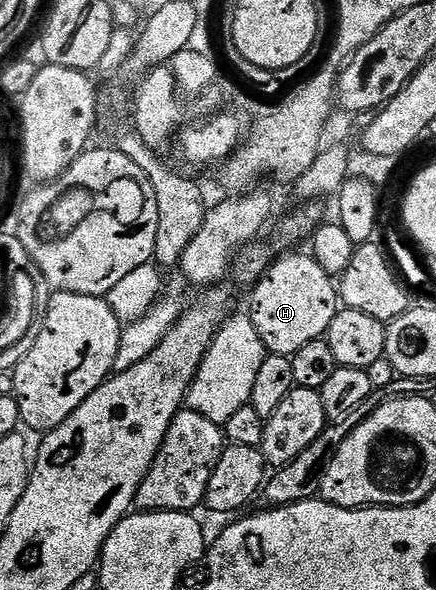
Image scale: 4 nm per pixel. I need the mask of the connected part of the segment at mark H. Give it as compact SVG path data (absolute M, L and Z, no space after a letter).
M309 252L290 253L279 261L277 258L262 278L254 282L252 292L254 294L250 297L250 309L248 308L250 322L256 327L267 350L280 357L291 358L296 351L300 351L300 347L304 347L304 343L325 338L332 319L340 308L340 294L335 278L326 273L324 267L320 267L320 263L316 263L316 259Z

